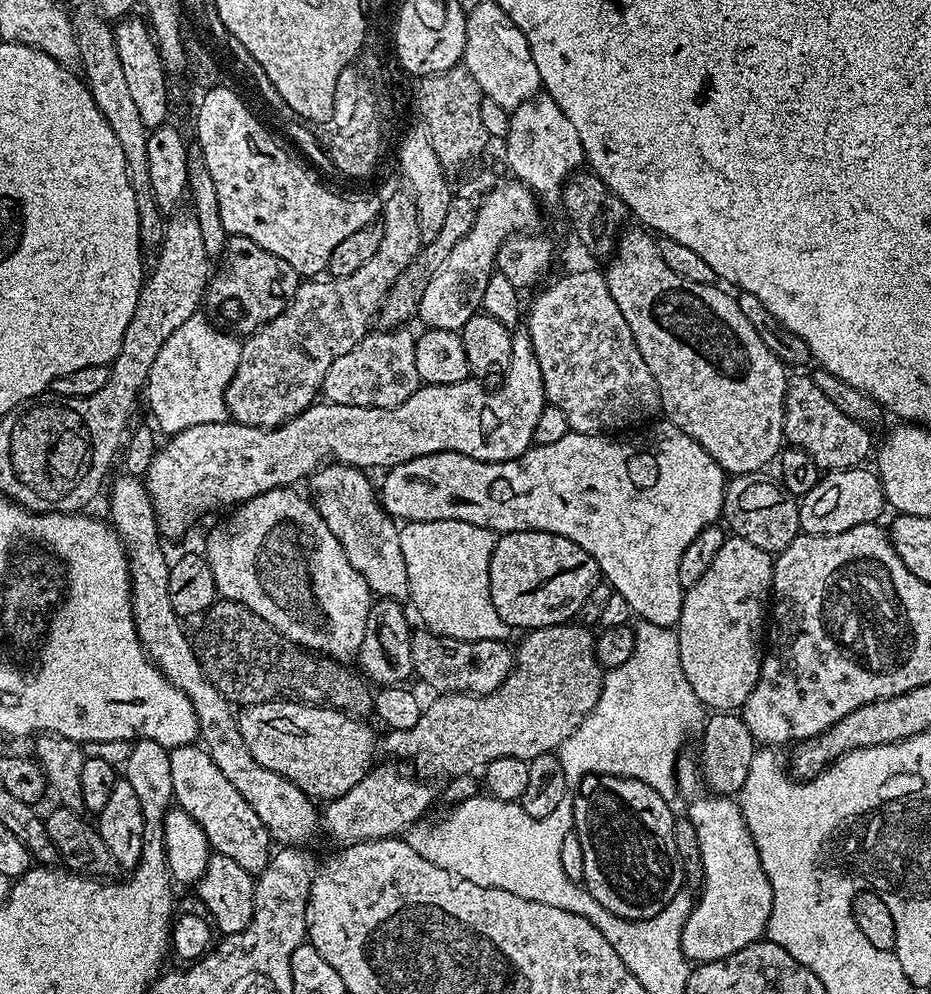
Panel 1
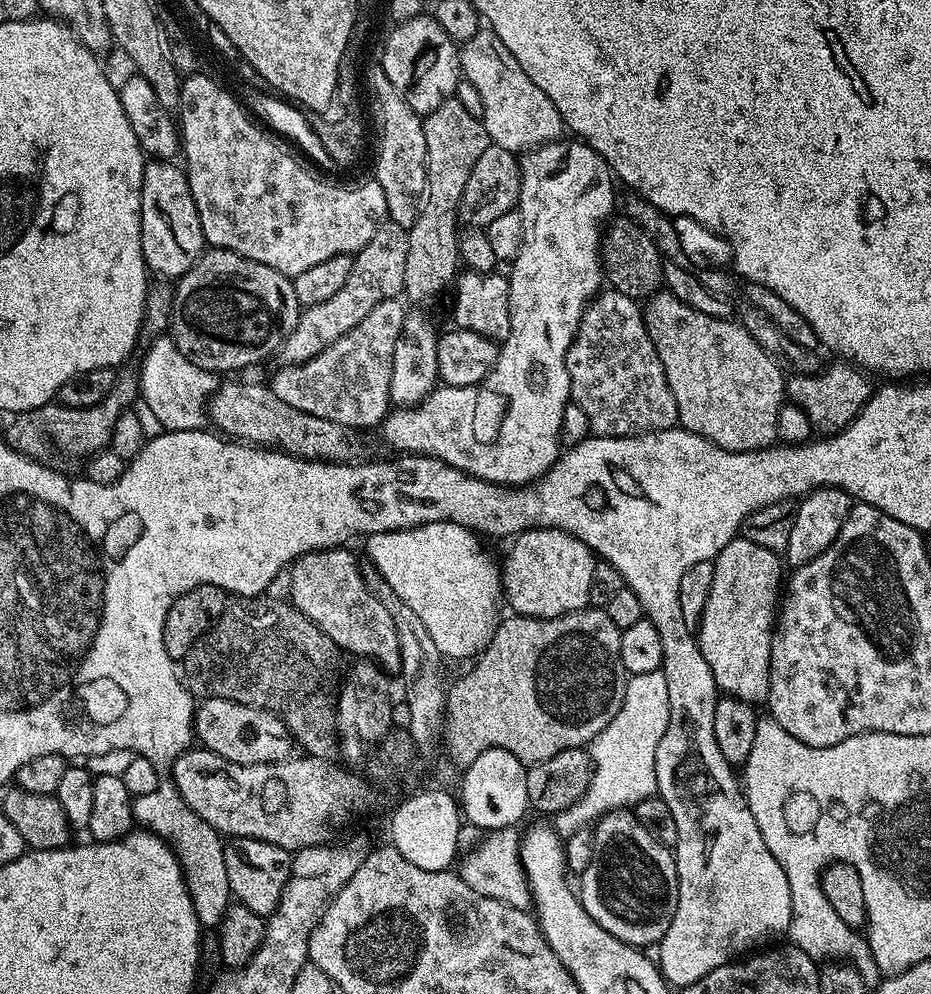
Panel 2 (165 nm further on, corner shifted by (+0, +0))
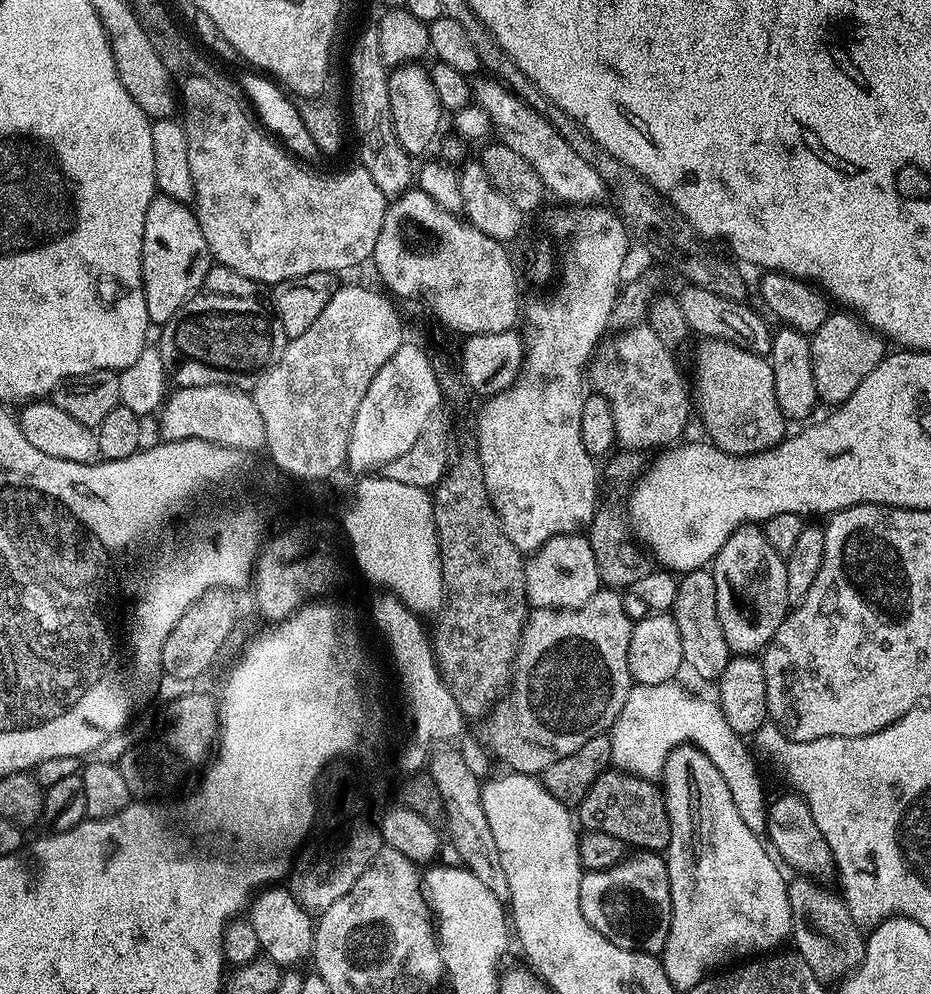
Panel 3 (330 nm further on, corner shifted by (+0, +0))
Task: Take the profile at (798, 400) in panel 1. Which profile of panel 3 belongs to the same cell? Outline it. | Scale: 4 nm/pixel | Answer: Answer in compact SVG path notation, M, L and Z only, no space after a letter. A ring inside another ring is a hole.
M848 310L829 311L826 322L822 322L821 328L811 333L812 341L812 361L814 362L814 386L816 387L816 395L821 401L824 400L828 406L839 406L844 403L846 398L850 398L850 394L854 394L854 390L858 390L862 378L866 378L866 374L870 374L870 370L874 370L874 366L878 366L878 362L882 362L886 355L885 337L881 336L876 329L865 324L859 316Z

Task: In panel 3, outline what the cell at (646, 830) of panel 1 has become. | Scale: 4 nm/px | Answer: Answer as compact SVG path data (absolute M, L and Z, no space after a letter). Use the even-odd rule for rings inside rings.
M640 850L635 854L610 870L585 871L580 883L582 914L586 922L590 922L598 934L614 942L614 946L660 954L670 934L672 921L668 862L663 855L652 850Z

